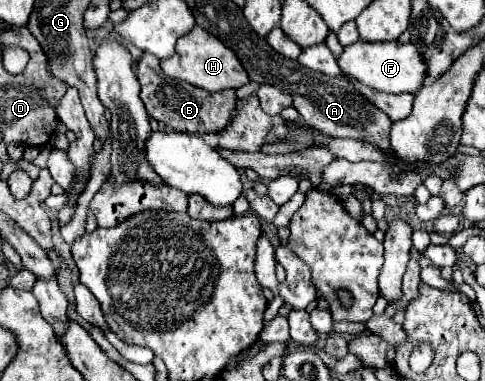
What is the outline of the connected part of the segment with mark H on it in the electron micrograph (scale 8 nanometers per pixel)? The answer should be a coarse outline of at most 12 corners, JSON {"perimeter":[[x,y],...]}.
{"perimeter":[[193,27],[161,61],[167,77],[205,91],[237,89],[249,75],[235,53]]}

